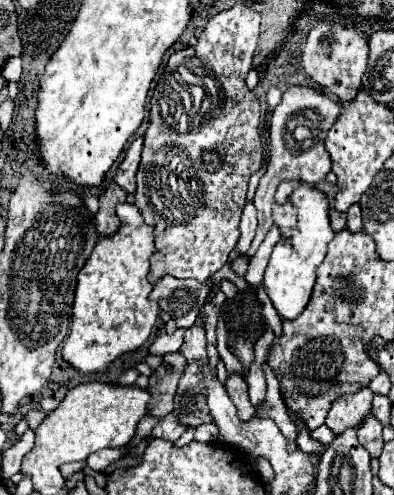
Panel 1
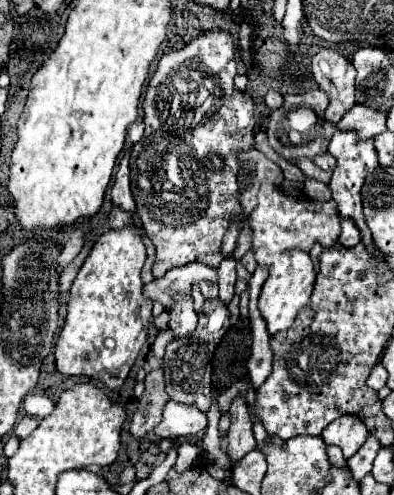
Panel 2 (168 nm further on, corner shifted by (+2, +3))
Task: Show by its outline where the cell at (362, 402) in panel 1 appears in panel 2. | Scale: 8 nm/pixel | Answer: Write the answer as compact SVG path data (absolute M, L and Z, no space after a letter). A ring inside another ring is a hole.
M348 413L328 423L328 427L322 431L324 443L338 445L344 453L344 459L350 459L362 447L366 437L368 429L362 423L362 419L358 415L348 415Z

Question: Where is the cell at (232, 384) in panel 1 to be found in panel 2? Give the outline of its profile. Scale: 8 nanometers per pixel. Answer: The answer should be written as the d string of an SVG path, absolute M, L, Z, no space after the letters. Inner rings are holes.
M238 395L230 405L230 419L232 425L228 429L228 457L230 461L242 459L248 451L256 449L256 439L252 433L252 419L248 413L246 397Z

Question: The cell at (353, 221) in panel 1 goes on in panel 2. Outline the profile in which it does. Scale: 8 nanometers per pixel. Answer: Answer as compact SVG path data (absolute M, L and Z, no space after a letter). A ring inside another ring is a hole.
M342 219L342 233L340 233L340 243L344 245L344 247L354 247L358 241L362 239L362 235L360 235L360 229L356 227L356 223L354 223L354 219Z

